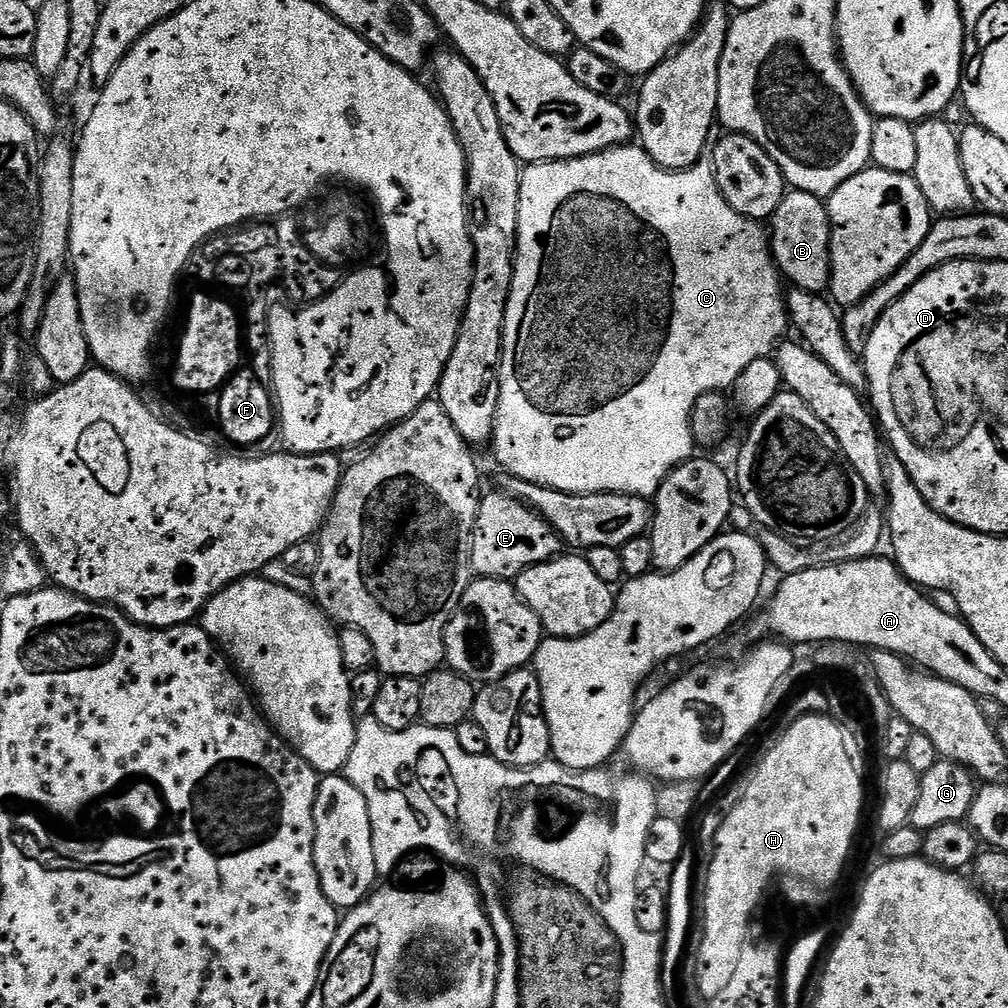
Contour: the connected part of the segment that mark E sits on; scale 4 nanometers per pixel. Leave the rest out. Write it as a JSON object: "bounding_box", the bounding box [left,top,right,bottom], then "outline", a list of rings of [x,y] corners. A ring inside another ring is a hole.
{"bounding_box":[472,491,562,582],"outline":[[[495,491],[480,502],[472,531],[472,570],[480,578],[512,582],[530,566],[561,555],[562,541],[534,509],[503,491]]]}

